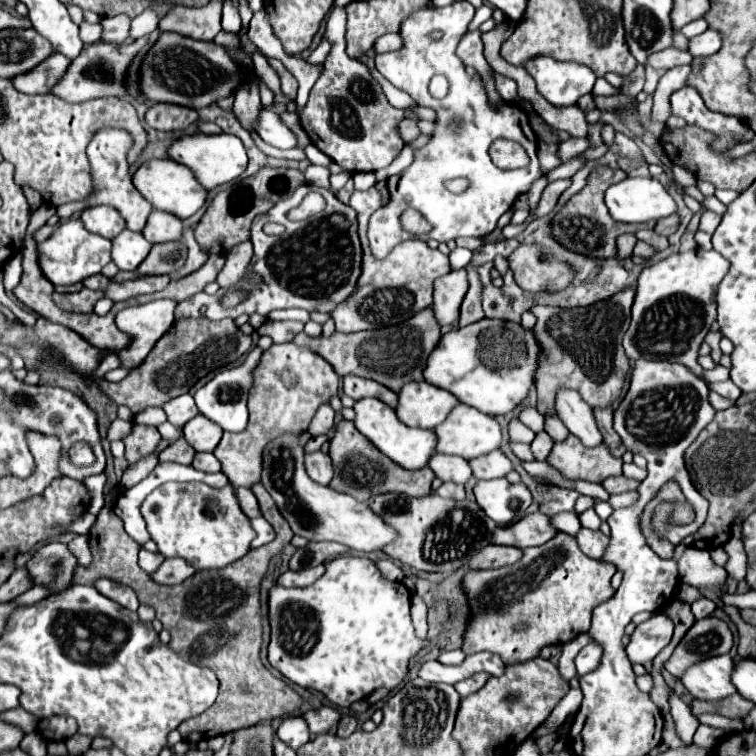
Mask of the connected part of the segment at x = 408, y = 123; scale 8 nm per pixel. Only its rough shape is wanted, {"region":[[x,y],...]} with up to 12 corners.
{"region":[[406,117],[398,131],[406,143],[420,137],[418,121]]}

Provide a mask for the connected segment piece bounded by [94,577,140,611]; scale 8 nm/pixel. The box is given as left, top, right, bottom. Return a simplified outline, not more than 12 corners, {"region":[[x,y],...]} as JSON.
{"region":[[96,579],[96,587],[104,597],[136,611],[138,597],[132,587]]}

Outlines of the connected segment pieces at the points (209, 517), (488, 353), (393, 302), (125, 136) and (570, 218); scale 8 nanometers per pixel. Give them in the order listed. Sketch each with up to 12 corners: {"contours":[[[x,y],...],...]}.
{"contours":[[[166,483],[142,503],[164,557],[220,569],[248,553],[230,489]],[[484,317],[442,337],[424,379],[506,415],[536,383],[534,329]],[[354,191],[364,269],[336,331],[398,325],[432,305],[450,273],[444,253],[420,239],[372,255],[366,229],[380,193]],[[100,129],[88,145],[96,191],[57,207],[60,221],[88,205],[120,211],[142,231],[152,205],[132,185],[126,129]],[[598,165],[554,217],[552,233],[578,253],[616,257],[616,239],[652,225],[616,223],[604,191],[626,179]]]}

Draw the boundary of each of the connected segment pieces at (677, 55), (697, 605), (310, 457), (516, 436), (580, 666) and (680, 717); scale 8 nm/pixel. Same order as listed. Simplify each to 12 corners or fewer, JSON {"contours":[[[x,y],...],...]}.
{"contours":[[[670,47],[650,57],[654,69],[688,65],[692,55]],[[706,599],[692,603],[696,619],[708,617],[716,603]],[[322,451],[306,455],[306,471],[318,485],[330,485],[332,459]],[[520,419],[508,425],[512,441],[530,445],[536,437]],[[586,645],[574,661],[578,675],[594,671],[602,647]],[[670,697],[672,715],[678,735],[692,743],[698,719],[690,707],[678,697]]]}

